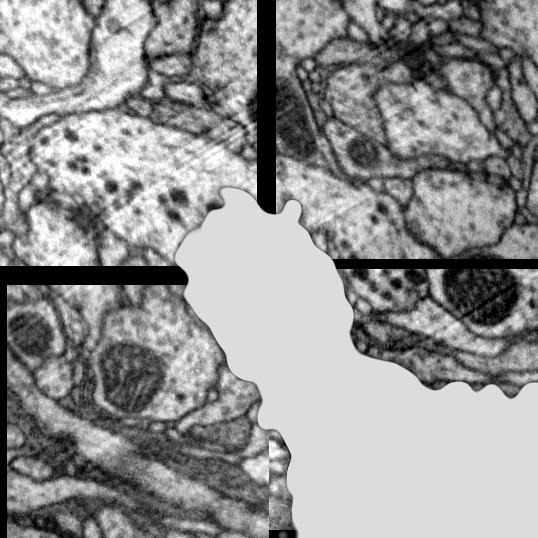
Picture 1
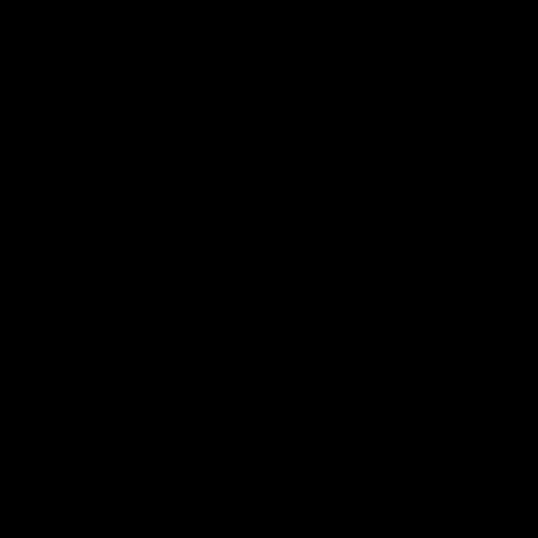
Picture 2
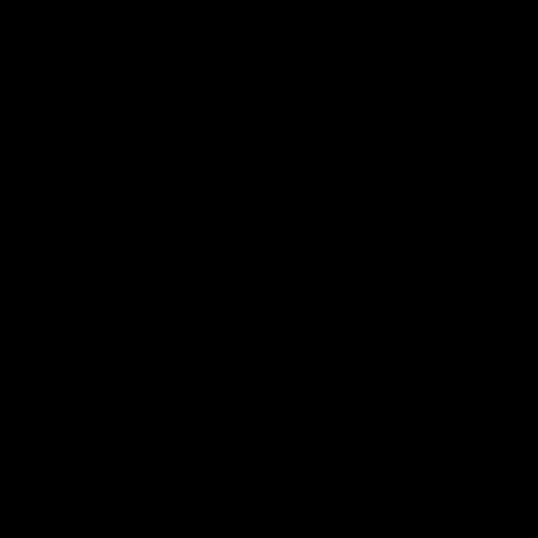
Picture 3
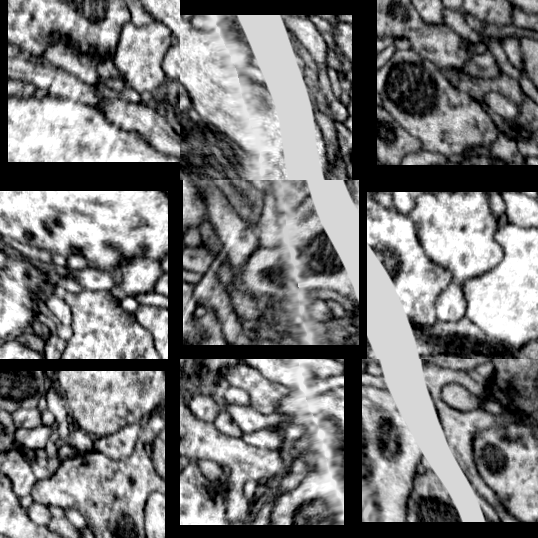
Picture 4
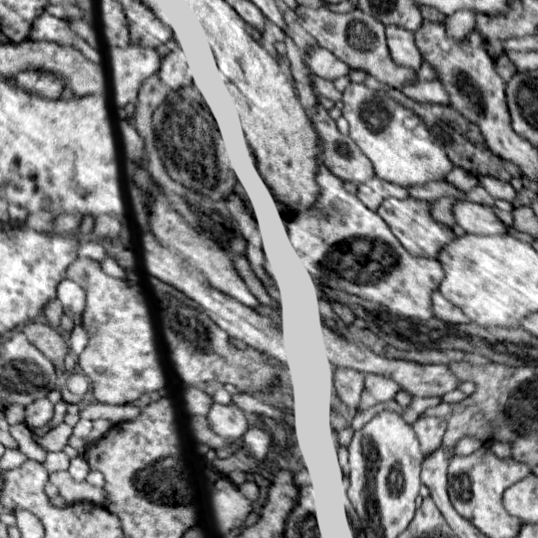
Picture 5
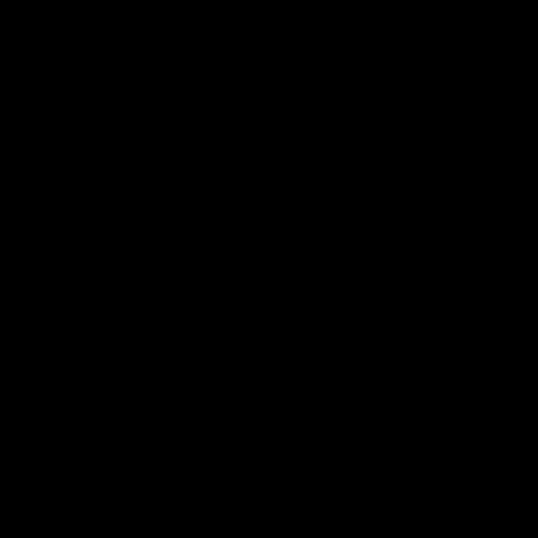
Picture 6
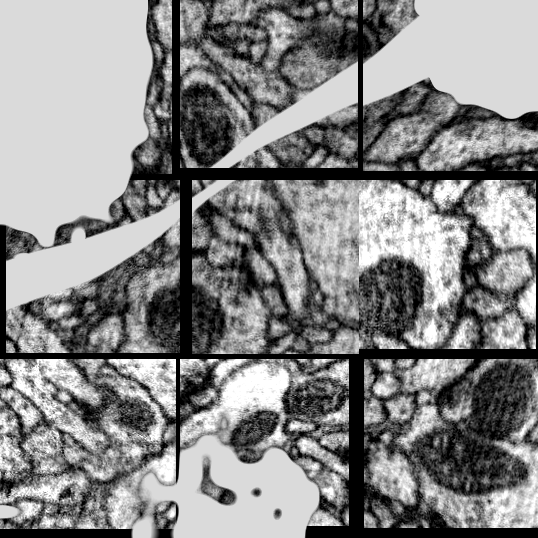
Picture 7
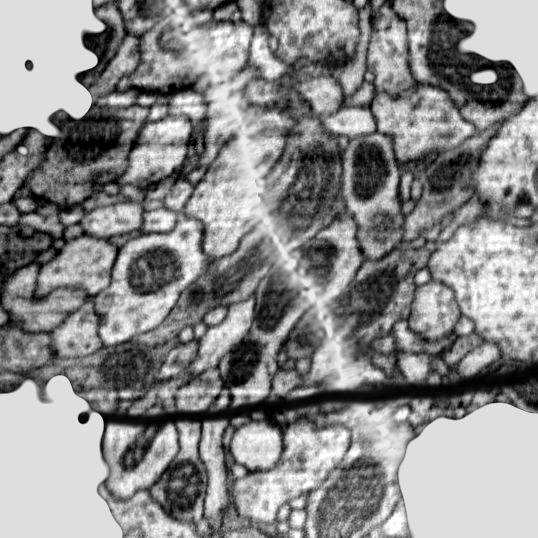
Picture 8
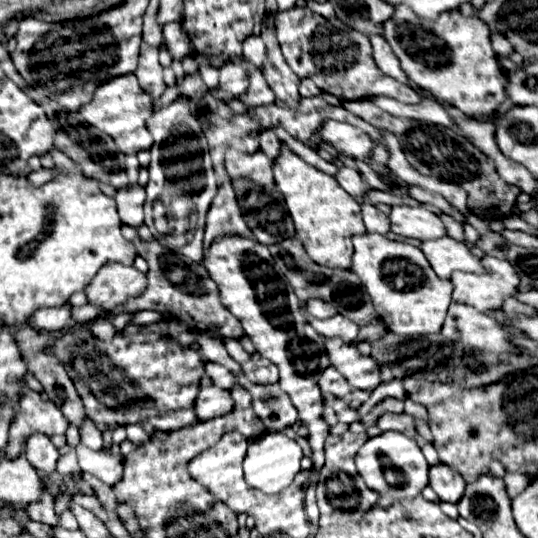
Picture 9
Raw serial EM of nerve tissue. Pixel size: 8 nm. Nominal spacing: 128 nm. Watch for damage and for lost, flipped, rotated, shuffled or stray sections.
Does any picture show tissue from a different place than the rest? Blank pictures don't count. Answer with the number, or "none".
7

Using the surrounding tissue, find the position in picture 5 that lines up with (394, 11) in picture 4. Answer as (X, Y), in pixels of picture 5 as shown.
(360, 34)

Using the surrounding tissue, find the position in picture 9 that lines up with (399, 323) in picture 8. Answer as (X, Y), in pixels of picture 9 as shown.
(154, 296)

